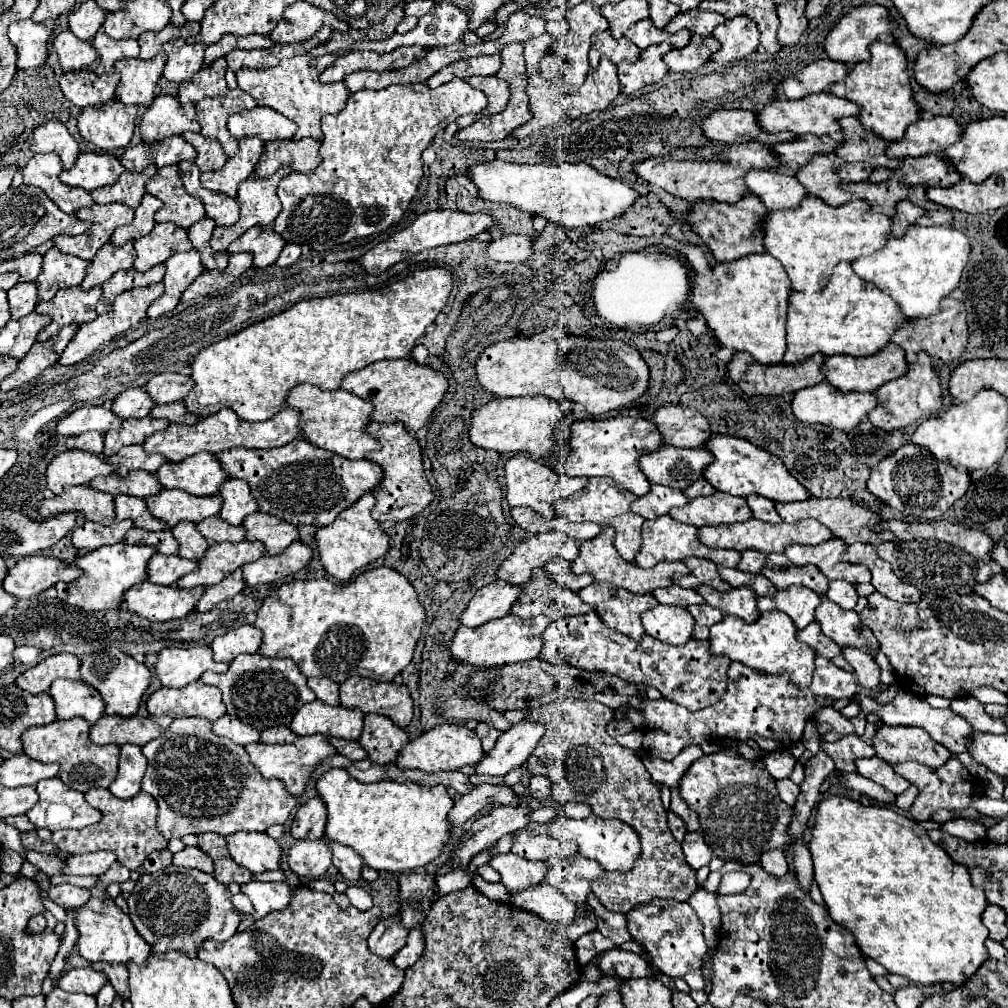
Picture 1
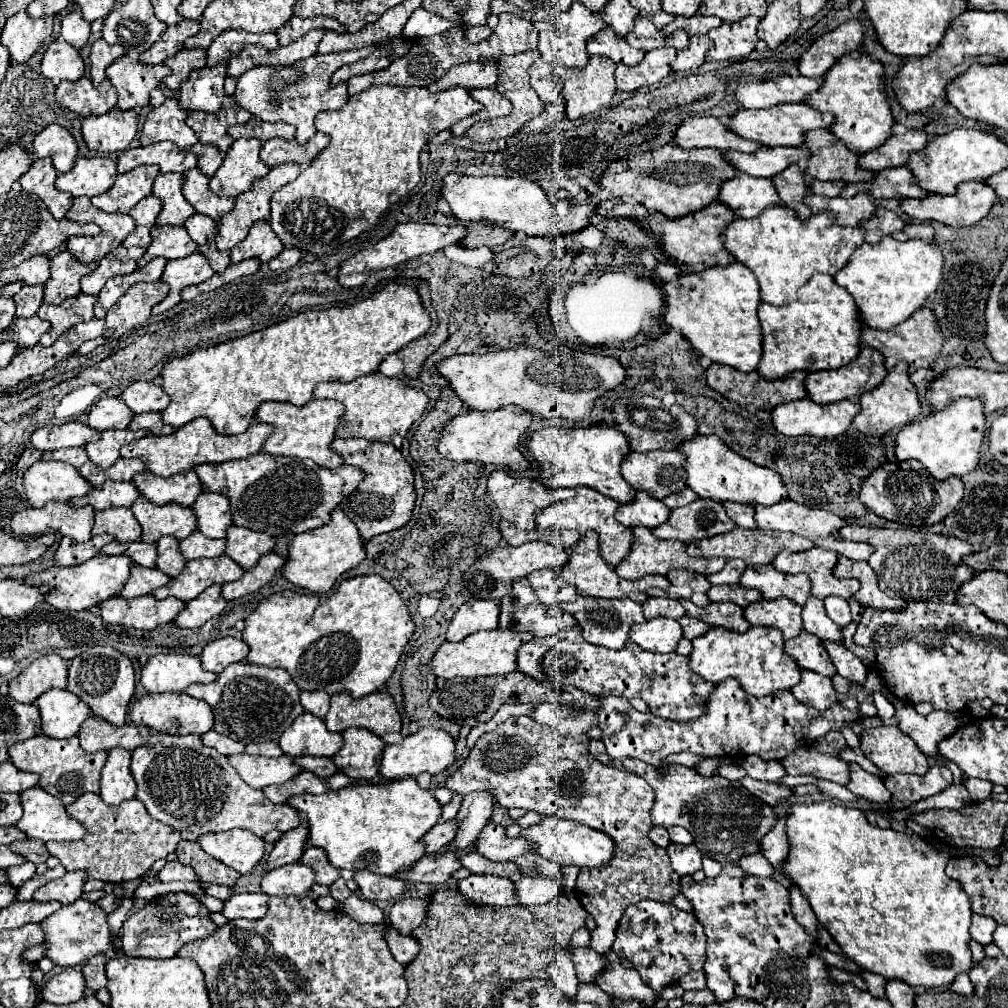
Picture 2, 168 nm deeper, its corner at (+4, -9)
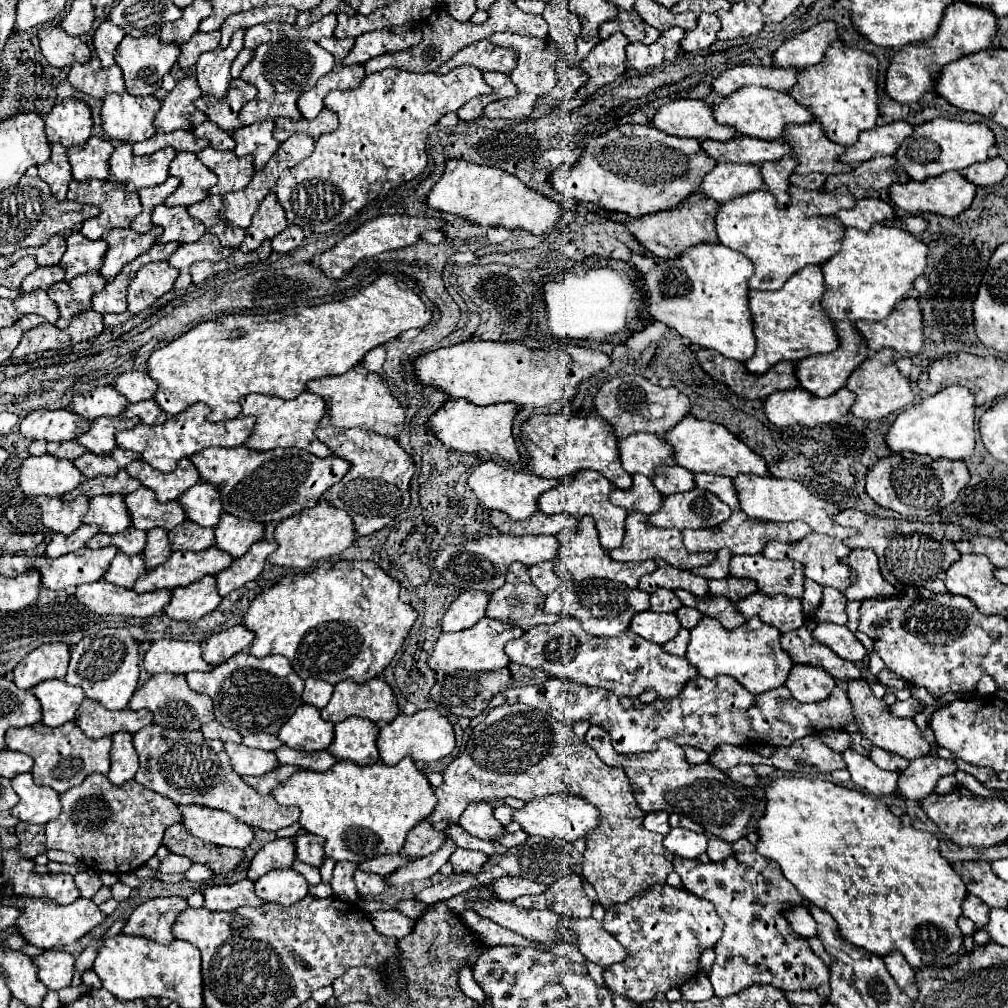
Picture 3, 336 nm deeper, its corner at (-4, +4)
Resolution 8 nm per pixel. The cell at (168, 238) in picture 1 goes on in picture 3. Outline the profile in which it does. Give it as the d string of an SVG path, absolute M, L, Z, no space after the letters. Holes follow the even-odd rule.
M160 204L152 212L152 222L156 226L164 228L162 236L158 236L158 242L162 242L162 244L174 242L174 240L180 244L196 242L206 232L206 226L202 222L196 222L184 206L168 208L168 206Z

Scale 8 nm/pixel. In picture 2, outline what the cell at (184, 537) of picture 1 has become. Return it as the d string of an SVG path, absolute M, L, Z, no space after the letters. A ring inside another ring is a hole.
M172 535L162 537L160 541L156 541L156 547L158 547L156 569L160 569L162 573L166 573L168 577L180 575L180 571L186 565L186 559L180 555L178 539L172 539Z

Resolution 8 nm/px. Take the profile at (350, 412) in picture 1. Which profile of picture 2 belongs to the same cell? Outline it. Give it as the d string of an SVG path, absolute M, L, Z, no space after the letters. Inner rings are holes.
M312 399L310 403L296 407L288 403L278 403L278 401L266 401L256 409L256 419L260 423L272 423L272 433L264 441L262 451L270 455L288 455L288 457L300 457L300 459L312 459L320 467L334 469L344 465L340 455L336 455L330 449L330 443L334 439L334 431L340 425L344 407L340 403L330 401L330 399Z

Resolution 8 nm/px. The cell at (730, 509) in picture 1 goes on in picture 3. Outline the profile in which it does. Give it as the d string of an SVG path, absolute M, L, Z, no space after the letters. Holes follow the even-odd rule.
M692 490L666 496L662 508L648 516L658 528L712 528L732 516L732 510L720 498L706 490Z

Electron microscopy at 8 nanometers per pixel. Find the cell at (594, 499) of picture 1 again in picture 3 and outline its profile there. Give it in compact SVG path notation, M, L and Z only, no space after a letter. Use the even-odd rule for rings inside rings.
M580 470L572 480L570 484L560 484L548 492L544 492L540 498L538 498L538 508L544 512L544 514L558 514L558 512L566 512L566 514L572 514L576 516L578 520L586 514L590 514L596 522L596 528L598 528L598 534L600 534L600 544L602 548L606 550L614 550L616 546L622 546L622 540L624 540L624 522L626 522L626 516L628 512L624 508L616 508L608 494L614 490L614 486L608 482L608 478L604 478L602 474L594 472L594 470Z

